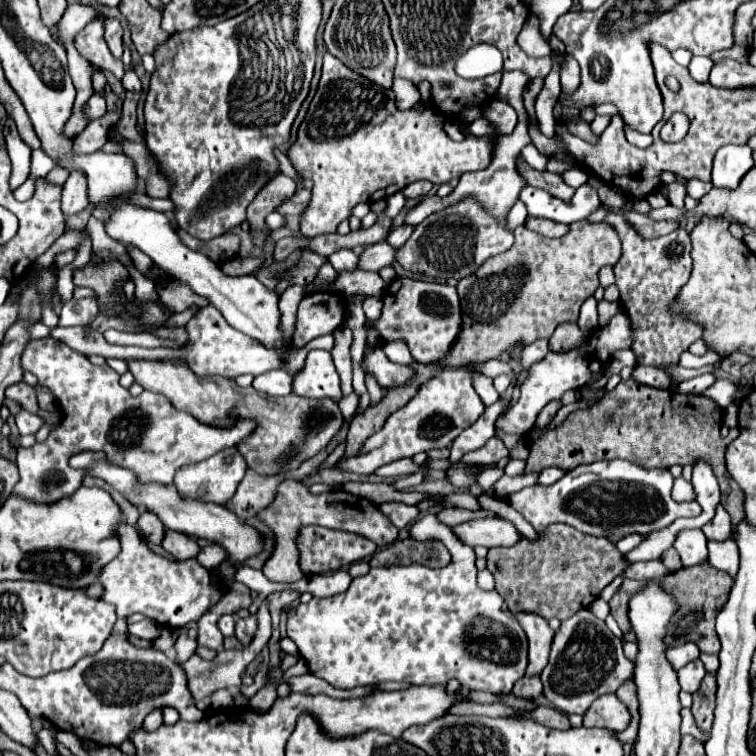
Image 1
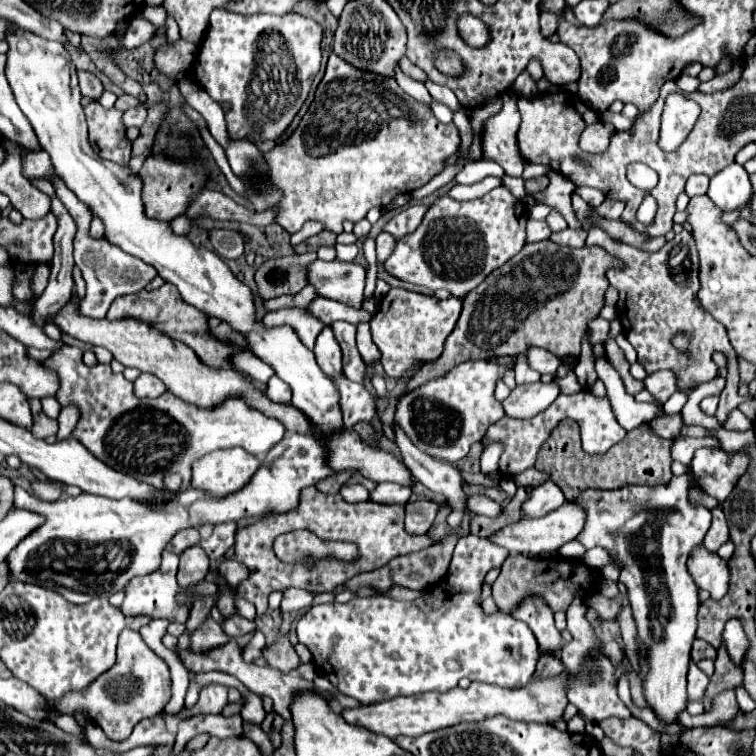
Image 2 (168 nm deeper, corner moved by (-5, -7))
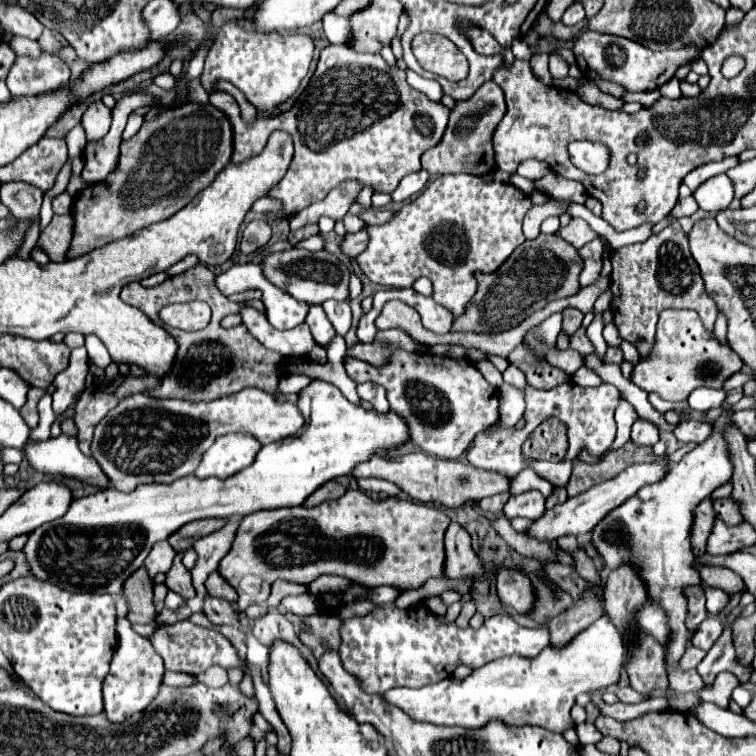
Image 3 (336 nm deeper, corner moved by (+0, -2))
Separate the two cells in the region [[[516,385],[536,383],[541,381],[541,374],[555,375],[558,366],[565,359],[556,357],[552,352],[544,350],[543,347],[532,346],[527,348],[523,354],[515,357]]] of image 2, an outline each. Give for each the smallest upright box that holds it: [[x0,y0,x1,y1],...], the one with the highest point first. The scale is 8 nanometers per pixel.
[[524,346,565,376],[515,354,541,385]]

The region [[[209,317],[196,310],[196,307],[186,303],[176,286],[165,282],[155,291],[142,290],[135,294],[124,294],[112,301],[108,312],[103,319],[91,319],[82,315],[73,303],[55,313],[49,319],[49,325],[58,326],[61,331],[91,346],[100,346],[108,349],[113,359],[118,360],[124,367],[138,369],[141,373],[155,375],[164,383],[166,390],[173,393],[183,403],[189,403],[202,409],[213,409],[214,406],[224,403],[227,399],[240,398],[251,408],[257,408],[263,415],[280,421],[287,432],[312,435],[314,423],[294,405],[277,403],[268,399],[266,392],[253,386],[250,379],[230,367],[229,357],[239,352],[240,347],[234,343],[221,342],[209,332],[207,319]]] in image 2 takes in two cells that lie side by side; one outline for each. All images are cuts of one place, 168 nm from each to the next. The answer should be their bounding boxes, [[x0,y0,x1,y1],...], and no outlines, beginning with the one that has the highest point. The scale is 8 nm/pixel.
[[105,282,240,369],[49,303,314,435]]

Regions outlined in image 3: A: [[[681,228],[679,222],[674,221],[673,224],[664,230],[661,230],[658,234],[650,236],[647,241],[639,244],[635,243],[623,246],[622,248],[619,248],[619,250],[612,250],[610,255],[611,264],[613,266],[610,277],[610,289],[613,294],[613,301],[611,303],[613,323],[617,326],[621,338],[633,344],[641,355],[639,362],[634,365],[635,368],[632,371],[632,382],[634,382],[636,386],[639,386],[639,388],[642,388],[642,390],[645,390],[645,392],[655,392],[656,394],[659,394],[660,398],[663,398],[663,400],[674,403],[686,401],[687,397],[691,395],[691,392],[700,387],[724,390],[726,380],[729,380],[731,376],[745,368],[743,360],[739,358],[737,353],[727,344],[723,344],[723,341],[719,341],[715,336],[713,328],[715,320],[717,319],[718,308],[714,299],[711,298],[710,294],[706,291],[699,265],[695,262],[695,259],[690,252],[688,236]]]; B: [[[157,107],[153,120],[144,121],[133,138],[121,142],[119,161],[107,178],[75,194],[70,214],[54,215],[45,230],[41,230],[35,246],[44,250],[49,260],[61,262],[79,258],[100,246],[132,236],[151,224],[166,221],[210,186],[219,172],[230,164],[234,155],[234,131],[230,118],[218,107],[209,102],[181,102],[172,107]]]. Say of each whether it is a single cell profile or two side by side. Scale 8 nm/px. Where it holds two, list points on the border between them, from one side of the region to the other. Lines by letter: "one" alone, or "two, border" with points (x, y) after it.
A: two, border (712, 331), (701, 323), (692, 309), (668, 308), (657, 318), (650, 350), (641, 355)
B: two, border (70, 214), (72, 222), (71, 238), (65, 252), (66, 259)

